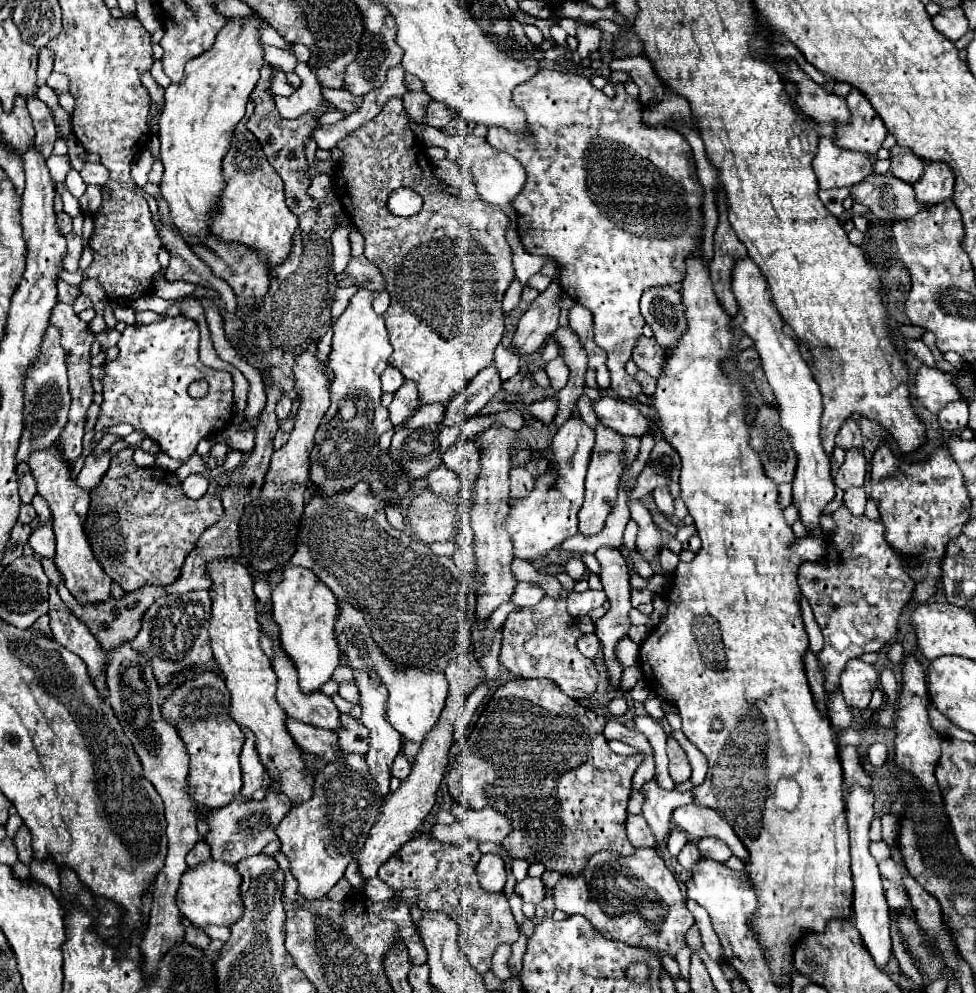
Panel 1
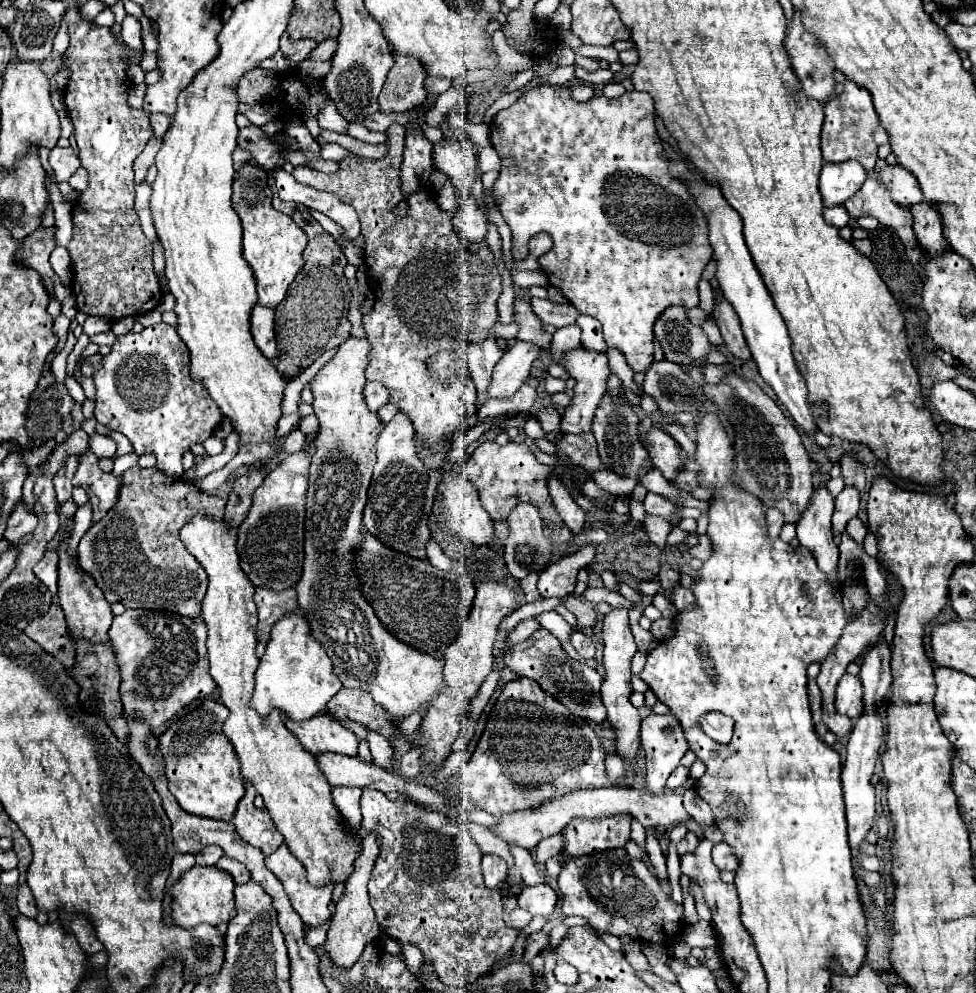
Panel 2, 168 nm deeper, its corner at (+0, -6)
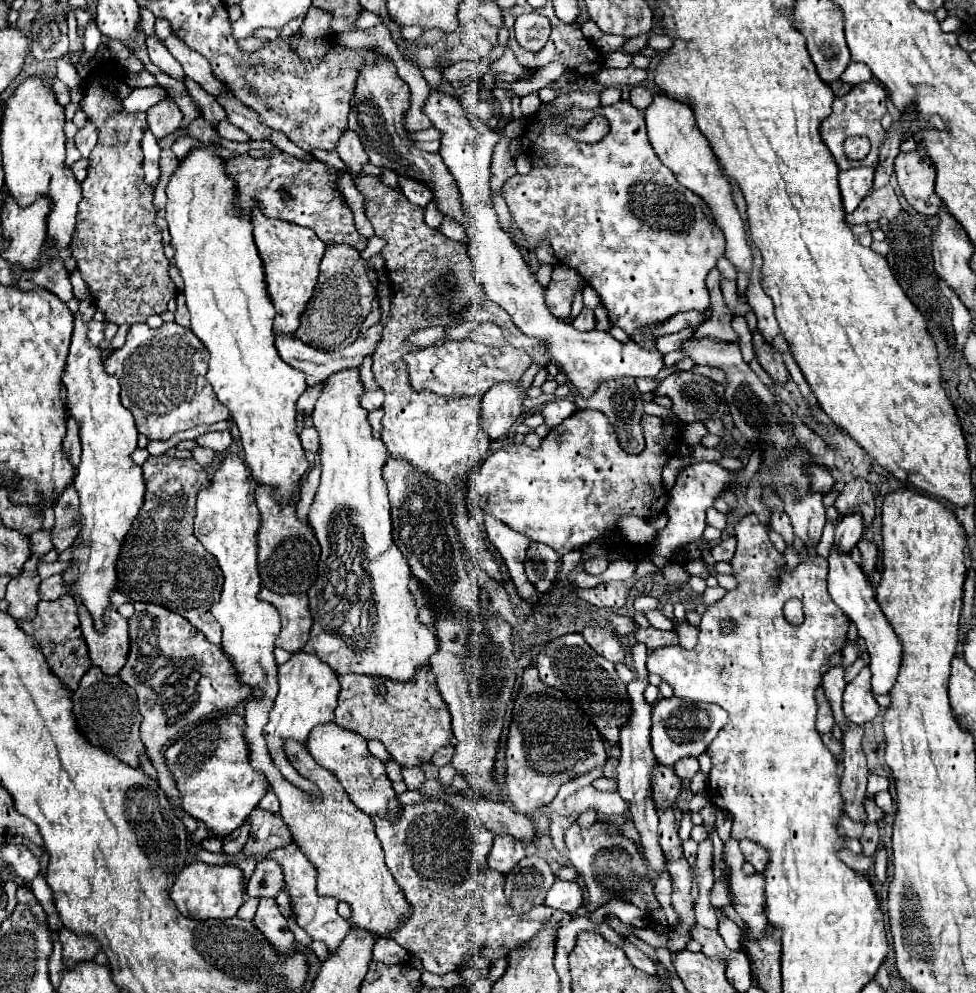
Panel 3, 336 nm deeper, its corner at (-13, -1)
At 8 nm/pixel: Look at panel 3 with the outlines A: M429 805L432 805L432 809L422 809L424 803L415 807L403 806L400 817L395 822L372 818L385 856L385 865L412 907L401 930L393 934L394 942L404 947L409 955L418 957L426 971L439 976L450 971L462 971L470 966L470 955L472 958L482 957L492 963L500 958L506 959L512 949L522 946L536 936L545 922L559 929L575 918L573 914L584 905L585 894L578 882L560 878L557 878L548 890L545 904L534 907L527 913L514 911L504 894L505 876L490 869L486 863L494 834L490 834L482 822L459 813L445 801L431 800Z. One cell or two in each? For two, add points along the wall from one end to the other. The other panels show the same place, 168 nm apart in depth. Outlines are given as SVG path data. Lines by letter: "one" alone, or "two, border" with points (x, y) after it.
A: two, border (544, 905), (558, 908), (572, 914)

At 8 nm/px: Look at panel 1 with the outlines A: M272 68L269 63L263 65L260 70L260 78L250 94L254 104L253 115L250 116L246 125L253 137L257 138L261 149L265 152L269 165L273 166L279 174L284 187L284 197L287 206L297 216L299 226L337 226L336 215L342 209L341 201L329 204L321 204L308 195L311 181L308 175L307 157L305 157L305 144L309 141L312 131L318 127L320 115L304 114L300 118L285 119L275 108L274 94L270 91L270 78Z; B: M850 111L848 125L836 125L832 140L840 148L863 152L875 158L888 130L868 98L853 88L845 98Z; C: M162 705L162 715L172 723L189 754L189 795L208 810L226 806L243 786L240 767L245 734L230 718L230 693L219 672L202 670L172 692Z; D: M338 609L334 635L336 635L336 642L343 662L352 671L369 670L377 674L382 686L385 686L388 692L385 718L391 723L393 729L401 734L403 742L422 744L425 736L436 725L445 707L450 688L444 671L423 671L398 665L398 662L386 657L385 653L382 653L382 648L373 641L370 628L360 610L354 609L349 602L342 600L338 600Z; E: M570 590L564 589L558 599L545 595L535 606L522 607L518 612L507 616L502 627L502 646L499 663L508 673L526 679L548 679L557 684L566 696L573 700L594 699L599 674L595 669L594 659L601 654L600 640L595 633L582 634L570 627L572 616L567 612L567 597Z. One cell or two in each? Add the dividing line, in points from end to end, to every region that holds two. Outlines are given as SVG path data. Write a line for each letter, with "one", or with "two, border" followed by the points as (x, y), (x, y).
A: one
B: one
C: one
D: one
E: two, border (582, 635), (576, 641), (576, 647), (586, 657), (593, 659)

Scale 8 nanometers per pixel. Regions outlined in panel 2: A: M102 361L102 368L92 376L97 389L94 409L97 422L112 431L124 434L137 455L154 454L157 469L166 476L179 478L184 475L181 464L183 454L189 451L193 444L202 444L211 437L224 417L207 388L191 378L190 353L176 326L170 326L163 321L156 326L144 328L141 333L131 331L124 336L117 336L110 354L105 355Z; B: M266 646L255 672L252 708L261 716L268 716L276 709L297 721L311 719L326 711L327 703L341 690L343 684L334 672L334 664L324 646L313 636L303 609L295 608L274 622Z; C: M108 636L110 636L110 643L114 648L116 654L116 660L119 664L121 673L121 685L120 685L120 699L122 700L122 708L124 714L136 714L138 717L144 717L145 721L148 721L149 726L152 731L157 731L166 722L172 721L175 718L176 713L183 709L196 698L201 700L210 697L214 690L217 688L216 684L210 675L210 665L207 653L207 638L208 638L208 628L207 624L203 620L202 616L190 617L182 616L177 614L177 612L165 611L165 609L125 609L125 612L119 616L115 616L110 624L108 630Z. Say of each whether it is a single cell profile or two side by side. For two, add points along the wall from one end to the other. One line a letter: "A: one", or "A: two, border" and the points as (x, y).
A: one
B: one
C: one

